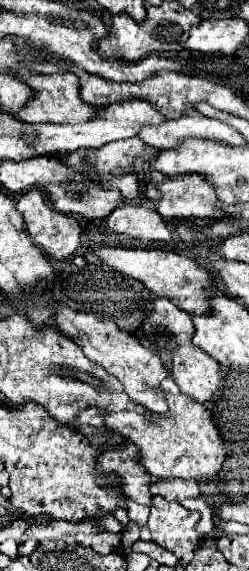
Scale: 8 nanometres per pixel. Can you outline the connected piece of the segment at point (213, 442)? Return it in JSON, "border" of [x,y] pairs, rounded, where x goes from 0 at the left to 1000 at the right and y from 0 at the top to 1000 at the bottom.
{"border":[[[671,660],[647,671],[647,681],[679,702],[679,730],[606,727],[606,734],[582,734],[534,720],[494,723],[430,723],[414,720],[422,741],[454,758],[494,762],[526,776],[542,776],[566,790],[566,814],[639,839],[783,839],[799,842],[855,842],[871,839],[871,828],[896,818],[896,807],[912,800],[912,786],[896,779],[896,769],[880,762],[880,751],[855,737],[847,720],[807,709],[799,702],[767,699],[759,692],[727,688],[711,671]]]}

